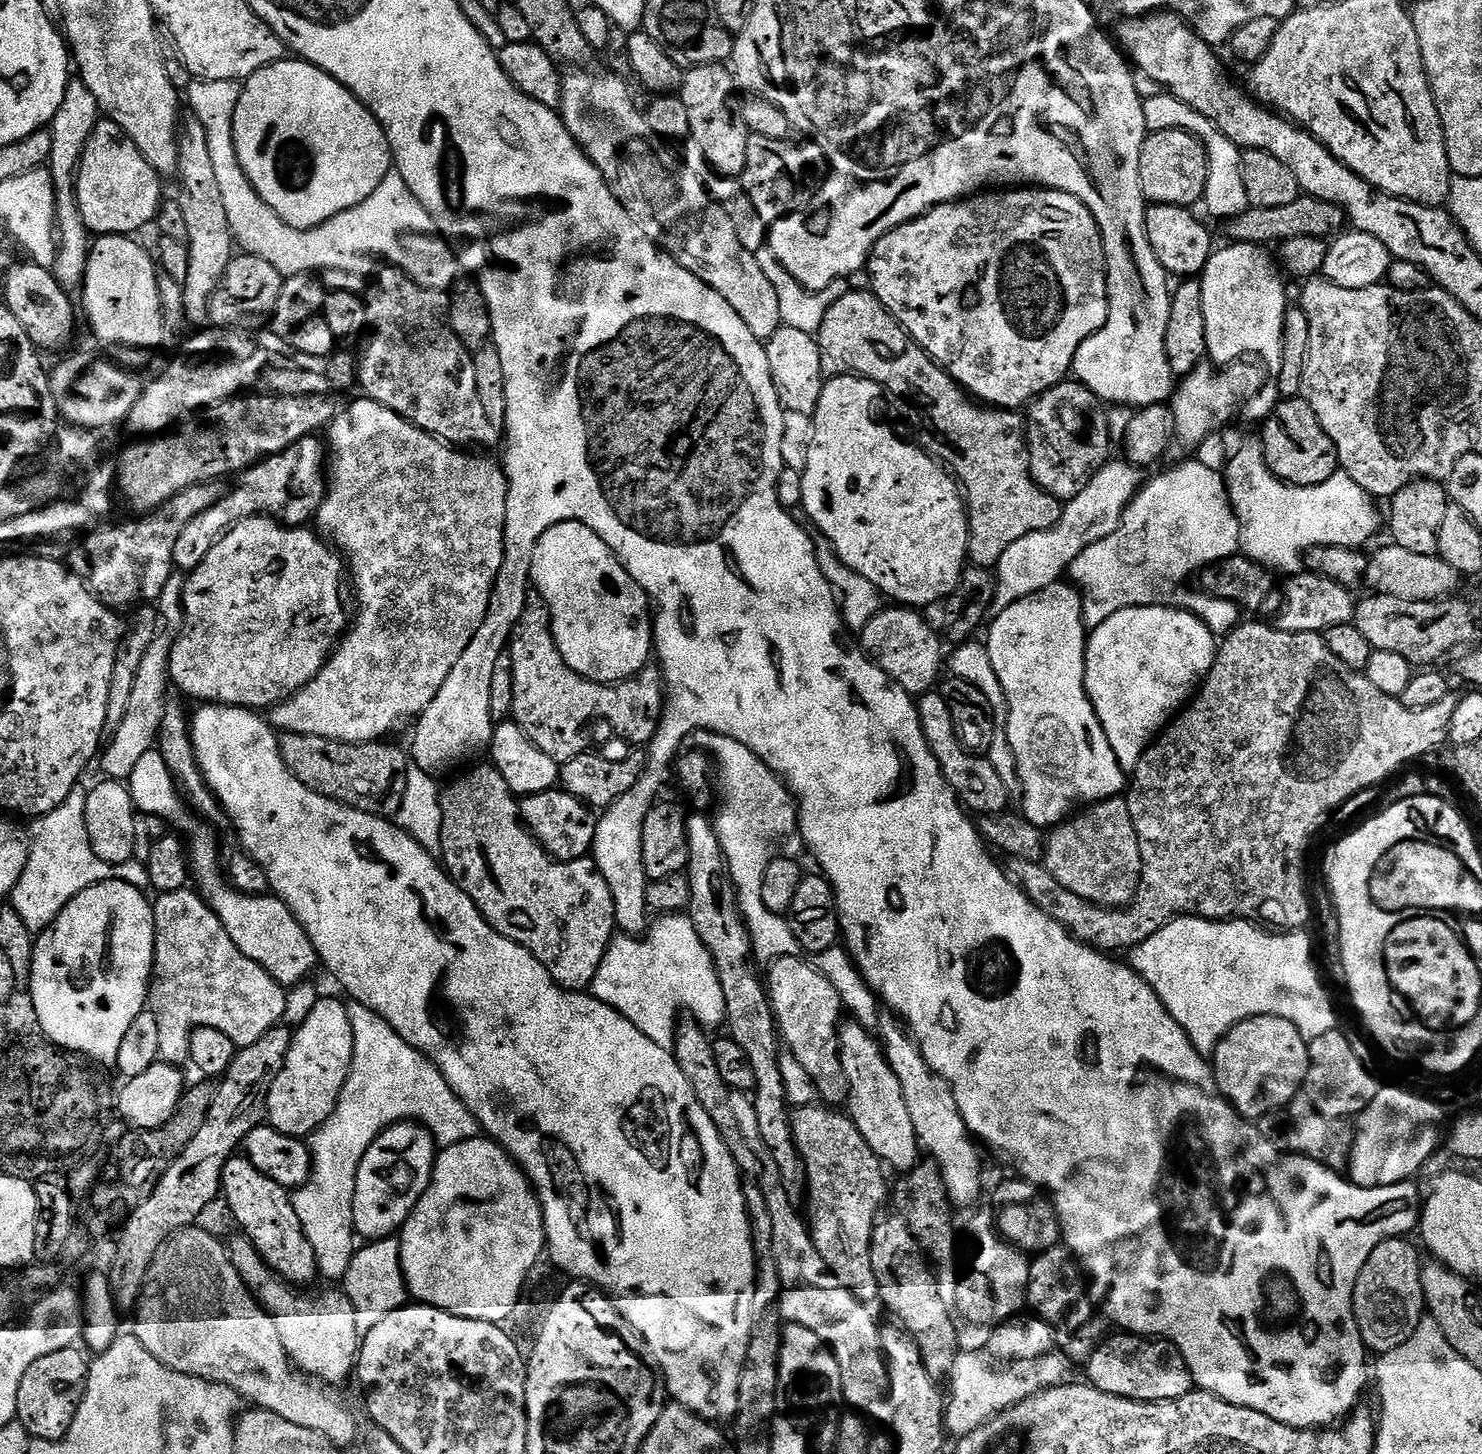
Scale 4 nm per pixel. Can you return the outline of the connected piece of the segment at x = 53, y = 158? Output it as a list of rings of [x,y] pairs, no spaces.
[[[79,78],[69,79],[66,94],[62,94],[62,106],[58,106],[58,114],[54,114],[50,131],[52,134],[52,149],[47,167],[54,178],[56,187],[56,263],[54,271],[56,278],[70,294],[81,291],[84,282],[84,270],[88,261],[90,233],[82,222],[82,214],[76,201],[76,167],[80,165],[82,150],[96,121],[102,113],[94,94],[90,94],[87,86]]]

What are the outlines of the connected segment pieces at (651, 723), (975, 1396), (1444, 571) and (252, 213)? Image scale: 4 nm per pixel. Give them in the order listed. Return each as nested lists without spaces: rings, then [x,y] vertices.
[[[539,595],[528,597],[527,608],[513,628],[510,643],[514,702],[511,719],[556,764],[589,751],[588,723],[605,720],[632,746],[647,746],[654,738],[664,714],[666,685],[659,667],[646,666],[627,682],[602,684],[579,676],[562,658],[552,636],[552,616]]]
[[[1053,1350],[1047,1356],[1037,1360],[1018,1360],[1009,1363],[1007,1366],[1001,1366],[987,1351],[961,1351],[950,1373],[952,1396],[950,1392],[950,1399],[947,1401],[944,1410],[944,1427],[948,1429],[953,1437],[965,1436],[974,1430],[978,1430],[978,1426],[982,1426],[987,1420],[992,1420],[995,1416],[1007,1413],[1009,1408],[1021,1404],[1026,1398],[1044,1392],[1048,1388],[1056,1388],[1059,1384],[1069,1383],[1073,1379],[1072,1364],[1066,1357],[1059,1356],[1058,1353],[1059,1351]]]
[[[1389,543],[1388,548],[1380,548],[1366,564],[1366,584],[1373,593],[1393,596],[1403,600],[1438,600],[1461,591],[1462,577],[1454,566],[1446,566],[1439,555],[1414,554],[1414,550],[1400,548]]]
[[[193,79],[186,89],[187,107],[188,104],[192,107],[189,108],[191,115],[196,117],[200,129],[204,132],[210,162],[214,165],[214,179],[218,181],[218,191],[222,193],[222,206],[226,206],[226,222],[230,222],[232,239],[241,253],[262,258],[262,262],[270,262],[270,266],[274,266],[274,270],[278,270],[285,278],[303,272],[323,274],[325,285],[332,290],[347,289],[349,284],[344,276],[367,277],[381,262],[401,268],[411,280],[418,282],[418,286],[426,286],[439,292],[448,292],[451,289],[462,272],[457,253],[453,245],[434,226],[434,218],[426,214],[426,206],[422,206],[422,202],[418,202],[414,194],[410,194],[410,186],[406,186],[402,174],[394,170],[388,172],[386,178],[382,178],[378,190],[374,190],[374,194],[370,194],[366,202],[358,202],[358,206],[322,222],[317,228],[295,228],[282,222],[282,218],[278,218],[278,214],[274,214],[274,210],[270,210],[270,206],[266,206],[266,202],[262,202],[259,194],[252,189],[250,178],[242,170],[242,162],[238,162],[238,150],[234,146],[234,110],[238,110],[241,87],[241,81],[238,80],[210,82]]]

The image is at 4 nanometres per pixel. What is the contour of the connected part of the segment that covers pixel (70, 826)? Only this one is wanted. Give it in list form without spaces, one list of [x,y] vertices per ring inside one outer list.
[[[81,782],[70,790],[66,802],[44,816],[35,817],[31,821],[30,843],[28,845],[28,861],[26,870],[22,870],[22,878],[14,886],[10,897],[11,907],[18,910],[22,922],[34,934],[39,934],[56,921],[58,914],[82,890],[107,880],[121,880],[141,890],[151,889],[150,874],[145,861],[133,858],[121,864],[102,862],[98,854],[94,854],[90,834],[86,830],[86,798],[90,788]]]

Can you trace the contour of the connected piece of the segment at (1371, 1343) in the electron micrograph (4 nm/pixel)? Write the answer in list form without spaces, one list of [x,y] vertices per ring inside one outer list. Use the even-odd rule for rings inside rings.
[[[1397,1238],[1383,1240],[1374,1246],[1374,1254],[1366,1258],[1366,1266],[1362,1266],[1356,1279],[1352,1309],[1360,1337],[1369,1353],[1398,1350],[1398,1346],[1411,1338],[1421,1320],[1425,1319],[1421,1249],[1416,1249],[1410,1241],[1408,1238]]]

